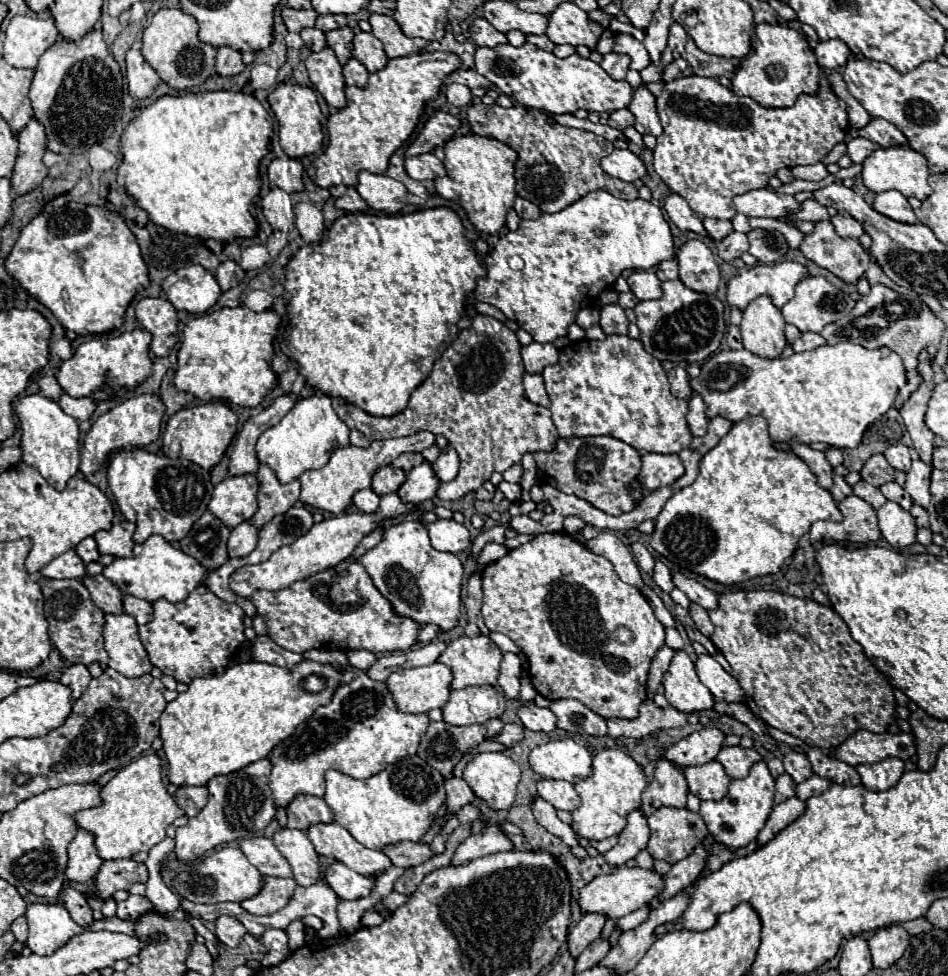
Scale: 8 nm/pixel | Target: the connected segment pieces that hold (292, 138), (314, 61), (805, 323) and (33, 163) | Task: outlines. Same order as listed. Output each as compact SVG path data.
M280 82L270 92L268 102L270 102L272 112L278 118L282 150L290 158L302 158L302 156L308 156L308 154L314 154L320 150L324 134L322 134L322 126L320 126L320 106L318 106L318 100L316 100L316 94L312 88L300 86L300 84L290 84L290 82Z
M326 46L322 52L312 52L306 58L306 68L312 84L324 96L328 106L342 108L346 104L344 76L342 76L342 66L334 56L334 50Z
M808 276L806 280L802 280L796 286L796 296L782 306L782 314L784 314L786 322L794 324L800 332L820 332L826 324L848 316L852 312L854 304L856 302L850 298L850 294L846 294L844 290L832 286L826 278Z
M32 118L28 126L18 134L20 140L20 150L18 150L18 160L14 166L14 176L12 176L12 188L16 194L26 194L34 190L46 176L48 168L42 162L46 148L46 132L44 126L38 122L38 118Z

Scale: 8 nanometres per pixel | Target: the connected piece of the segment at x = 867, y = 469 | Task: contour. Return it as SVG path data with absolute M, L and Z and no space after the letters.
M874 454L860 470L860 476L862 476L862 480L866 480L874 486L882 486L882 484L894 480L894 468L888 464L884 454Z

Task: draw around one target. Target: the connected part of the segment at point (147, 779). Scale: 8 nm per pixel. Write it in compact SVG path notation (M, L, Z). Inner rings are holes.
M144 754L126 768L122 768L104 788L102 806L76 812L76 824L96 836L98 854L104 860L130 858L136 852L148 852L152 846L166 838L166 826L170 826L184 810L178 808L168 794L162 778L162 760L158 754Z

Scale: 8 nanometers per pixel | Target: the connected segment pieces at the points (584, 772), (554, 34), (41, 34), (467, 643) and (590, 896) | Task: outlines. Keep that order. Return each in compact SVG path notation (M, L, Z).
M564 738L536 746L530 752L530 766L544 778L568 780L574 784L592 774L592 756L580 742Z
M562 2L550 16L548 16L548 30L546 36L554 44L586 44L592 50L602 34L598 24L590 24L588 14L580 10L574 2Z
M14 16L6 28L2 56L16 68L36 68L38 58L54 44L58 28L52 18Z
M460 636L450 642L450 648L438 658L452 668L452 688L494 686L500 670L500 648L486 636Z
M620 866L612 874L596 876L590 884L580 890L580 906L584 912L602 912L608 918L622 918L636 912L642 906L648 906L664 890L664 876L656 870L628 868Z

